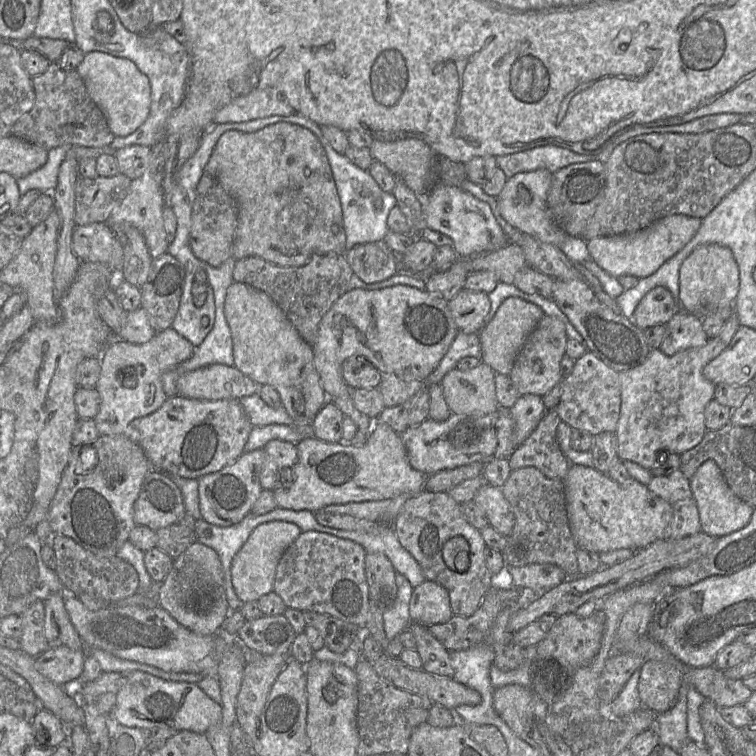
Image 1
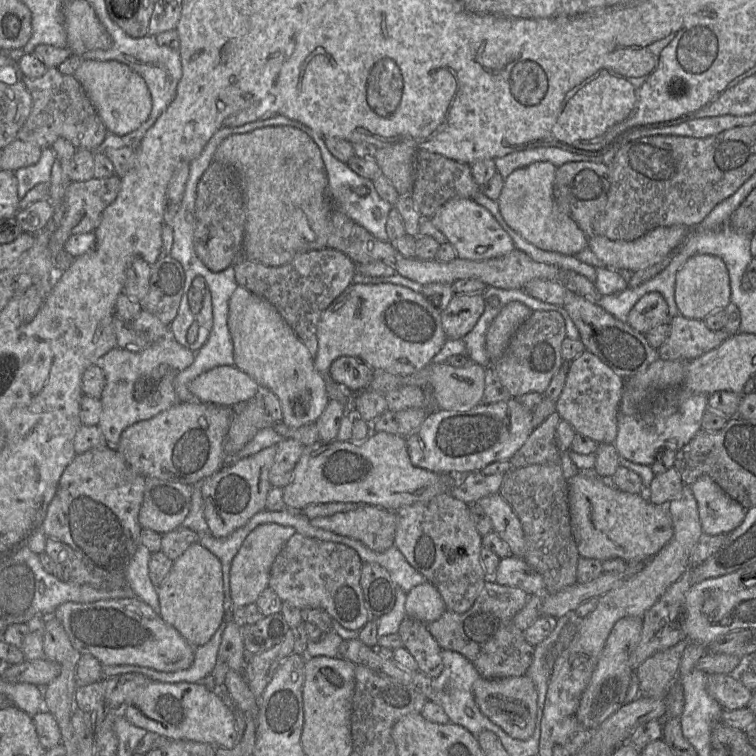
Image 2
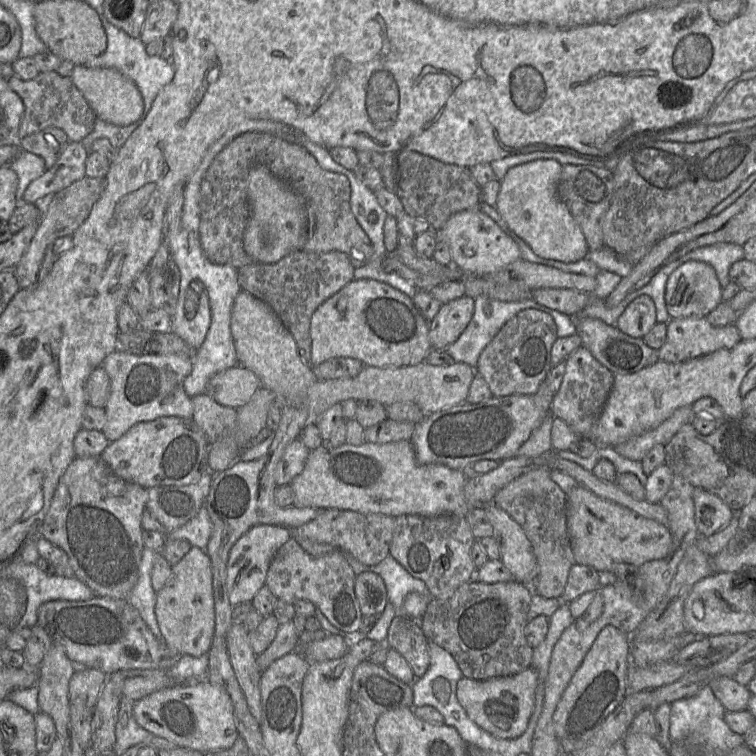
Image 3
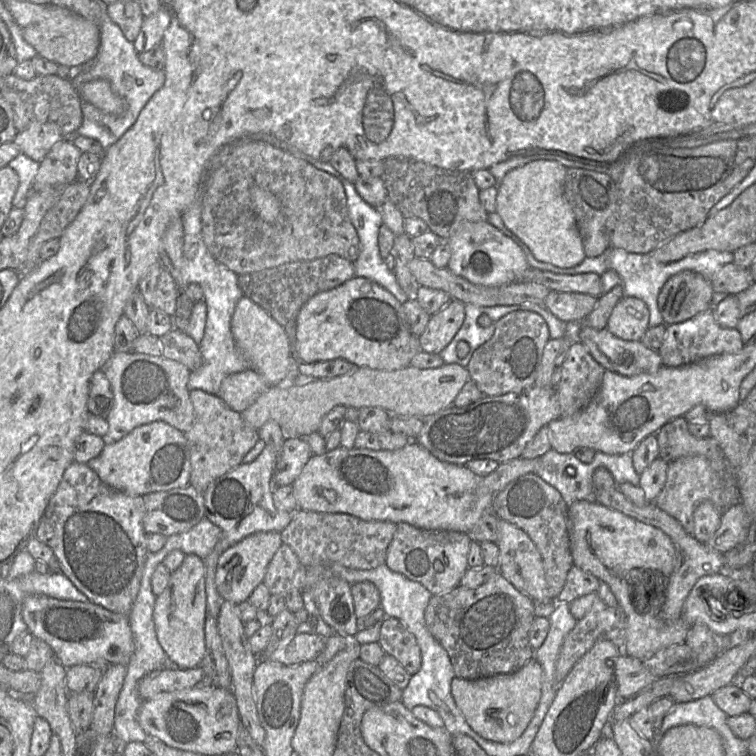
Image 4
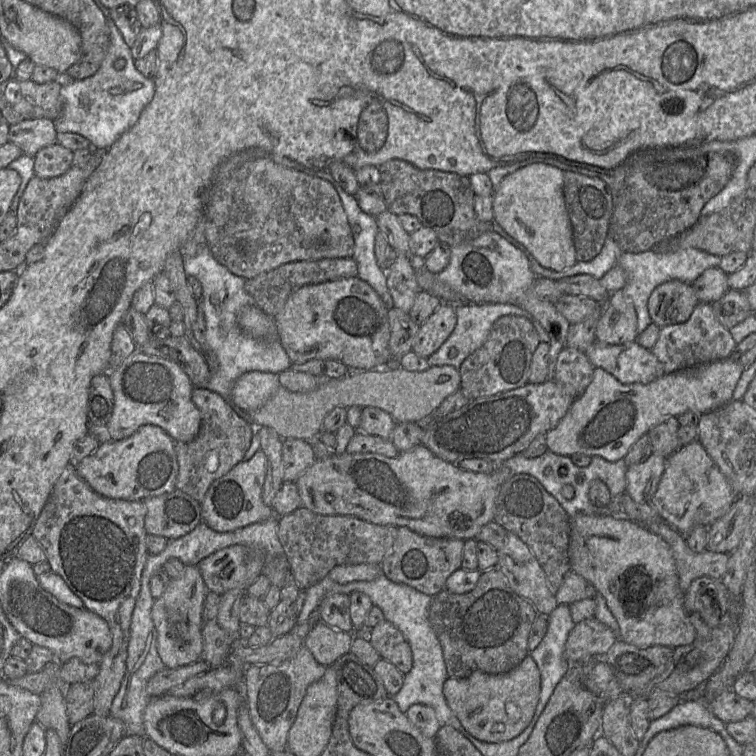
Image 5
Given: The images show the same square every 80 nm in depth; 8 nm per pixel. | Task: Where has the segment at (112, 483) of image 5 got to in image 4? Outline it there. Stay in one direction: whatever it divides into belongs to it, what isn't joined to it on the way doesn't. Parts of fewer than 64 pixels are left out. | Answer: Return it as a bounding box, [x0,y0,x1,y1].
[86,421,190,495]

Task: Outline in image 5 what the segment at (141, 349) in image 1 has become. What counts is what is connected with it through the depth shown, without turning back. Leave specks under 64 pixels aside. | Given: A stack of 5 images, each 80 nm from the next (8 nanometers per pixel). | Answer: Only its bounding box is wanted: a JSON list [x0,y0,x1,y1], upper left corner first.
[107,351,201,442]

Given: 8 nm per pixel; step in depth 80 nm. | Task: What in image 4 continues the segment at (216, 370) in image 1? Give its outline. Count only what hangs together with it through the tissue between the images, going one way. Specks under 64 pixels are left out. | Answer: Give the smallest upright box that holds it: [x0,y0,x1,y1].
[217,368,269,413]

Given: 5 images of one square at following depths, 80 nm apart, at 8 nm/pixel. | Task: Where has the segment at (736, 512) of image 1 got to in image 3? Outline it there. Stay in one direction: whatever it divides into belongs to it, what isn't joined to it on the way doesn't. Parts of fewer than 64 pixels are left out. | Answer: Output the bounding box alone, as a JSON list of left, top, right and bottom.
[693,487,735,537]

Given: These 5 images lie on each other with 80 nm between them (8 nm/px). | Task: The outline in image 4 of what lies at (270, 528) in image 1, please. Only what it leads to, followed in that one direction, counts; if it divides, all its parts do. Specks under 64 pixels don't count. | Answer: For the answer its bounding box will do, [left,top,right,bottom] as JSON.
[215,532,282,604]

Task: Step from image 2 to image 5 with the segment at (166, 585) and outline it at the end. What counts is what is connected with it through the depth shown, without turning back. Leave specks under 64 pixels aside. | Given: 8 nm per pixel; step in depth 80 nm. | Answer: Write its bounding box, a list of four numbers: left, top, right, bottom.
[152,566,207,668]

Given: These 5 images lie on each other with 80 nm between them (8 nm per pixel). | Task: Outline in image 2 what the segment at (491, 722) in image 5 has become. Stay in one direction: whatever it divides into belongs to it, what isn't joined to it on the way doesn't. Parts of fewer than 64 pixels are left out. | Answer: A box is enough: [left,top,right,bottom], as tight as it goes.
[472,675,537,740]

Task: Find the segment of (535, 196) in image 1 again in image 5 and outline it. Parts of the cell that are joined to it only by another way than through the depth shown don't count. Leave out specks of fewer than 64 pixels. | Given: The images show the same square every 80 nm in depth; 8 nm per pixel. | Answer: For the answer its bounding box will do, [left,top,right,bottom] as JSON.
[493,164,576,271]

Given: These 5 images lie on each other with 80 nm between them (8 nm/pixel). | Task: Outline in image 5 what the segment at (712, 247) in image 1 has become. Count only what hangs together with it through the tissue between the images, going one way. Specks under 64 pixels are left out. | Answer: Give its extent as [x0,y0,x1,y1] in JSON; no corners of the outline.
[647,280,698,327]

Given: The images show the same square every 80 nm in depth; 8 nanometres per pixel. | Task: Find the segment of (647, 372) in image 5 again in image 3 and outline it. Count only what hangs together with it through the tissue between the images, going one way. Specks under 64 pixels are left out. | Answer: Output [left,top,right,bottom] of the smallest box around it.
[576,318,659,374]

